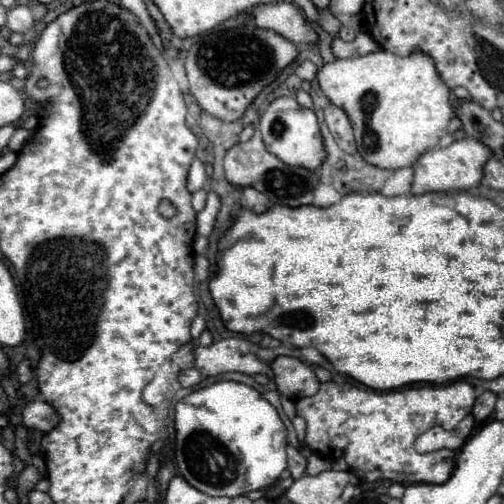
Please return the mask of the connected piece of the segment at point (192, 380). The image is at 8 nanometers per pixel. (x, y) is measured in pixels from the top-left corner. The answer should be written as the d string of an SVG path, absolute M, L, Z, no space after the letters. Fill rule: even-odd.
M183 369L179 373L179 381L181 381L181 387L195 387L201 381L201 373L197 369Z

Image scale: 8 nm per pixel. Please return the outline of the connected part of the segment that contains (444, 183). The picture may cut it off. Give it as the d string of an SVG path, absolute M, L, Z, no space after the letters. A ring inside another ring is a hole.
M463 137L459 141L453 141L445 149L431 149L431 151L423 153L417 159L417 163L413 165L415 177L413 177L411 193L413 195L429 192L447 193L477 187L483 179L483 167L491 157L493 157L493 153L489 153L489 149L485 149L485 145L481 145L481 141L473 141L473 137Z

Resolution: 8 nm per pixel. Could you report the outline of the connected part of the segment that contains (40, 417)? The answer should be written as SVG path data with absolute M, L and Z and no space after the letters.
M33 401L23 409L23 423L29 429L37 429L43 433L49 433L53 427L57 427L61 417L57 411L45 403L45 401Z

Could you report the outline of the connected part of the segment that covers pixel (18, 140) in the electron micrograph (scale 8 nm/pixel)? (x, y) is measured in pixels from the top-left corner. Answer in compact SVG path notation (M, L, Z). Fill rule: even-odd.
M17 129L17 131L13 133L13 137L9 139L9 149L11 149L11 151L19 151L19 149L25 145L25 141L31 137L31 133L33 133L33 131Z

